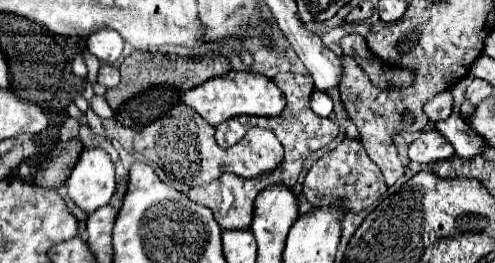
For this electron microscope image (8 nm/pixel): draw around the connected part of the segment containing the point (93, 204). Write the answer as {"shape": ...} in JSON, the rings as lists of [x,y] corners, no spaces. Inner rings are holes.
{"shape":[[[84,148],[80,154],[80,162],[74,166],[70,178],[66,180],[68,196],[72,202],[86,214],[96,212],[98,208],[106,206],[116,190],[116,180],[114,180],[114,164],[110,156],[102,148]]]}

